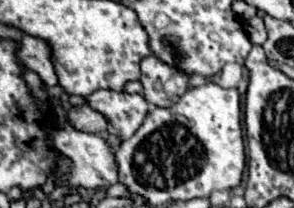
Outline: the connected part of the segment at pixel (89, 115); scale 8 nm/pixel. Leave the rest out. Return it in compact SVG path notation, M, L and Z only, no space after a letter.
M80 104L80 106L72 106L68 110L68 122L72 124L72 128L80 130L80 132L98 132L98 130L108 130L108 122L102 114L94 112L90 106Z

